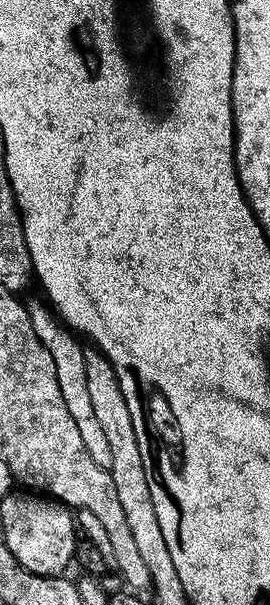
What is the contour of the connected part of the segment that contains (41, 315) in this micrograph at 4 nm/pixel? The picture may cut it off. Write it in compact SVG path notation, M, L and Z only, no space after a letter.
M44 301L41 302L28 307L31 324L35 328L35 336L39 336L43 348L47 348L51 352L51 360L55 360L55 377L59 379L59 392L63 392L63 400L79 428L79 436L87 448L87 453L91 455L91 460L95 460L95 464L99 464L99 468L109 470L111 468L111 451L107 448L107 439L105 439L102 426L99 425L99 419L96 418L95 412L91 408L91 395L87 392L85 350L77 343L78 335L64 325Z

